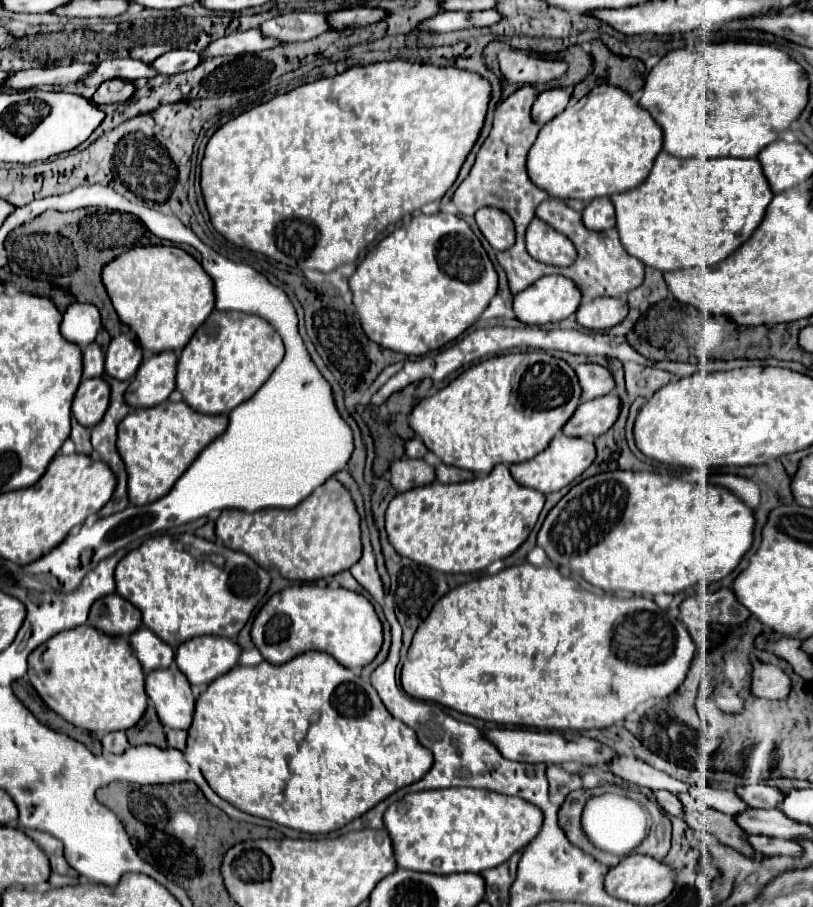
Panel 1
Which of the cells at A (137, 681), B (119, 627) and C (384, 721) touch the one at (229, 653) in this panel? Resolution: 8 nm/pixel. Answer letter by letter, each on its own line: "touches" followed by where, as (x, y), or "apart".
A: apart
B: apart
C: touches (222, 674)

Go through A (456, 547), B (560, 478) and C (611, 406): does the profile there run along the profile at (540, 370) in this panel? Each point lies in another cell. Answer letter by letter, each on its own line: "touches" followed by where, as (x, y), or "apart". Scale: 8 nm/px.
A: touches (492, 468)
B: touches (533, 456)
C: touches (569, 418)

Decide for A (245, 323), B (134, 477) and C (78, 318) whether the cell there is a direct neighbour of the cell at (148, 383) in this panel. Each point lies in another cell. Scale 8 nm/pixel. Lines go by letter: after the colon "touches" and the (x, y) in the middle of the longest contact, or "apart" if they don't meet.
A: touches (175, 370)
B: touches (151, 406)
C: apart

